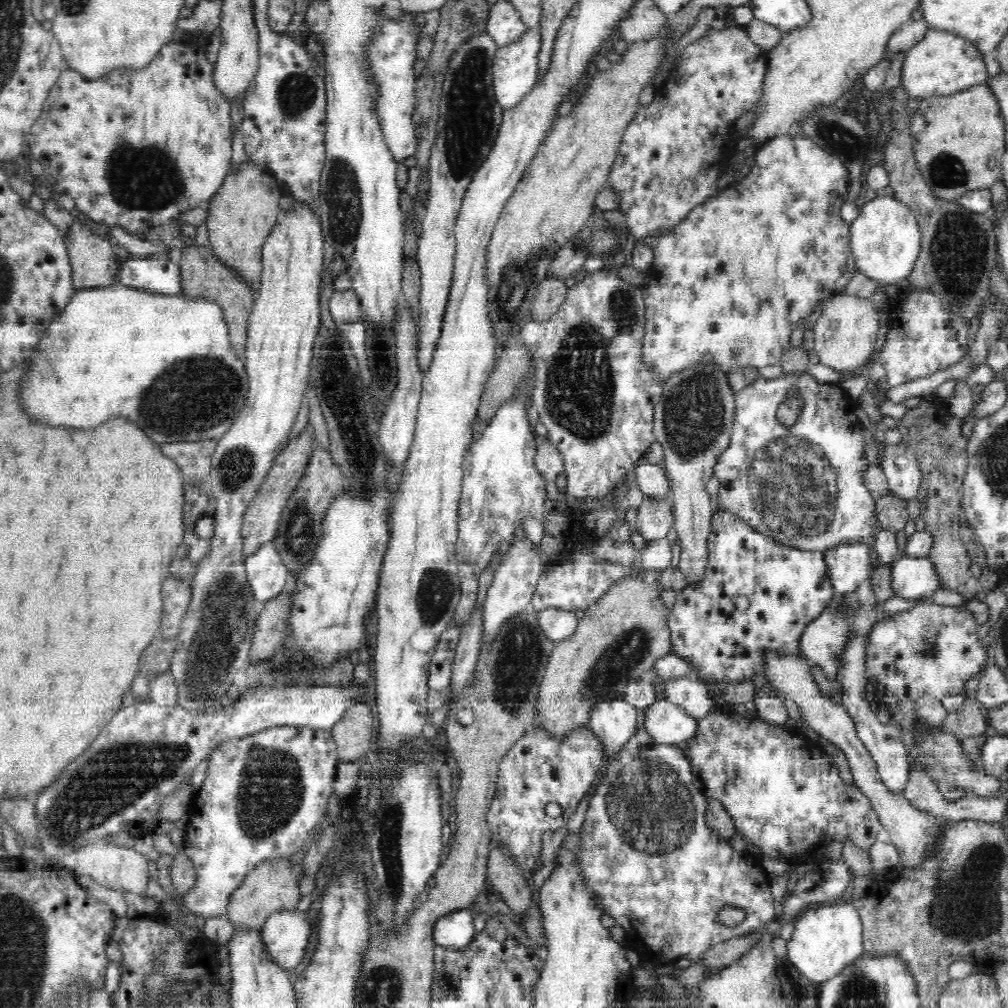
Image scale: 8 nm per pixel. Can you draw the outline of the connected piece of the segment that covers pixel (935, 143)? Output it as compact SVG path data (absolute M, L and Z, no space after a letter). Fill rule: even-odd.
M981 83L976 86L971 86L968 89L957 91L954 94L948 95L929 95L928 98L920 101L917 110L913 114L912 126L911 126L912 138L914 139L914 154L916 157L918 170L927 182L933 193L945 201L954 201L960 196L964 196L967 192L972 192L973 190L980 190L982 188L991 188L992 184L996 181L1001 180L1001 160L1002 156L1005 154L1004 148L1007 148L1006 141L1006 121L1003 118L1000 102L996 94L991 89L987 83Z

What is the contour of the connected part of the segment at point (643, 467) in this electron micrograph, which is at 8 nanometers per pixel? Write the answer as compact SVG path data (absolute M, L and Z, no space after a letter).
M642 459L635 466L634 476L644 496L656 501L668 499L671 484L660 465L654 465Z

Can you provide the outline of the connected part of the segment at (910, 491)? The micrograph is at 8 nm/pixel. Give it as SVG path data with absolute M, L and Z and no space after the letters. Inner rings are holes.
M900 444L886 445L880 467L892 496L906 502L917 496L922 473L915 454L909 448Z

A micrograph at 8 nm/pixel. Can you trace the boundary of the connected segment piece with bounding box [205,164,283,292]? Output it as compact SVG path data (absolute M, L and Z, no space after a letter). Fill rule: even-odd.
M244 164L238 176L228 176L212 200L210 216L205 225L212 246L216 246L216 254L224 258L224 262L232 262L232 266L240 266L244 274L248 274L248 282L256 282L256 291L260 289L263 249L265 240L276 223L279 214L278 202L283 193L278 190L280 184L268 171L268 166Z

